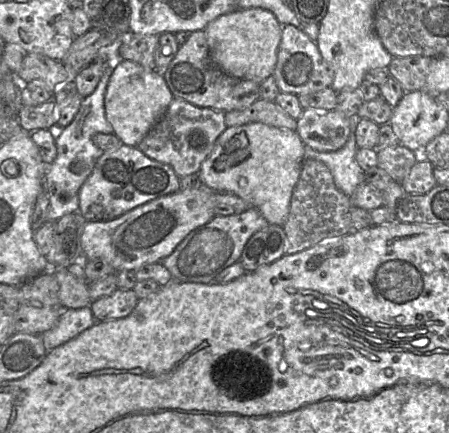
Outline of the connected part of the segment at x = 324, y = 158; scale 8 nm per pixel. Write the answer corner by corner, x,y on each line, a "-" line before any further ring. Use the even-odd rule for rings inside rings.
357,114
349,117
350,134
346,144
333,152
318,152
305,145
305,159
315,159
324,163
330,170
339,190
351,196
365,183
365,172
356,160
357,145
355,130
360,120

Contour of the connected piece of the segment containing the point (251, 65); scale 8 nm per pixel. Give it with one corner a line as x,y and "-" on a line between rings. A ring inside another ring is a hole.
262,8
234,9
211,21
204,29
213,64
225,74
260,84
273,74
282,25

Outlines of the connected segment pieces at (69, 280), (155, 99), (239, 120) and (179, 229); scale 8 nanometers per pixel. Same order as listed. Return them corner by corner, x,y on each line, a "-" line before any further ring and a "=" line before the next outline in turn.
56,268
53,271
59,284
58,298
62,307
79,309
90,305
92,299
87,282
75,278
67,268
=
123,60
114,69
104,98
105,117
120,141
138,147
149,131
160,121
174,99
163,75
147,70
138,63
=
256,100
243,110
234,110
224,114
226,127
242,126
253,122
287,129
296,132
297,120
291,118
275,102
=
201,185
197,189
180,189
175,193
161,196
140,205
113,220
86,221
80,237
81,254
87,260
101,259
107,262
115,272
135,271
147,264
160,263
190,232
203,226
215,216
213,206
216,193
223,192
215,192
205,185

